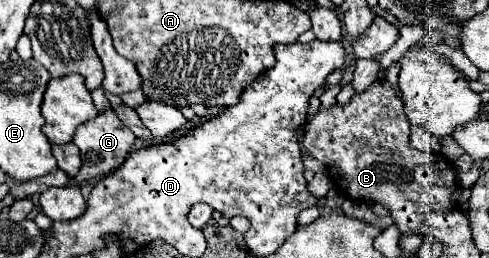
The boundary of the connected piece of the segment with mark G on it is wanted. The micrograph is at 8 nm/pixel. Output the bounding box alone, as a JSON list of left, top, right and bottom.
[74,108,136,184]

